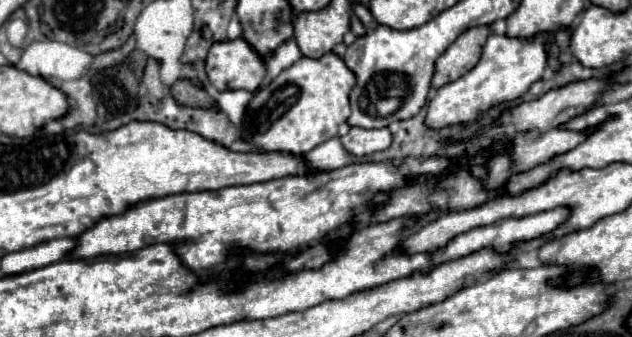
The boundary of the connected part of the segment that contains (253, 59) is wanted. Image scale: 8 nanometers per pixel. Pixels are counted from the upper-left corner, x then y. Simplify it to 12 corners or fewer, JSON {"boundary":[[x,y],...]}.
{"boundary":[[244,38],[216,42],[206,76],[220,92],[254,92],[266,62]]}

